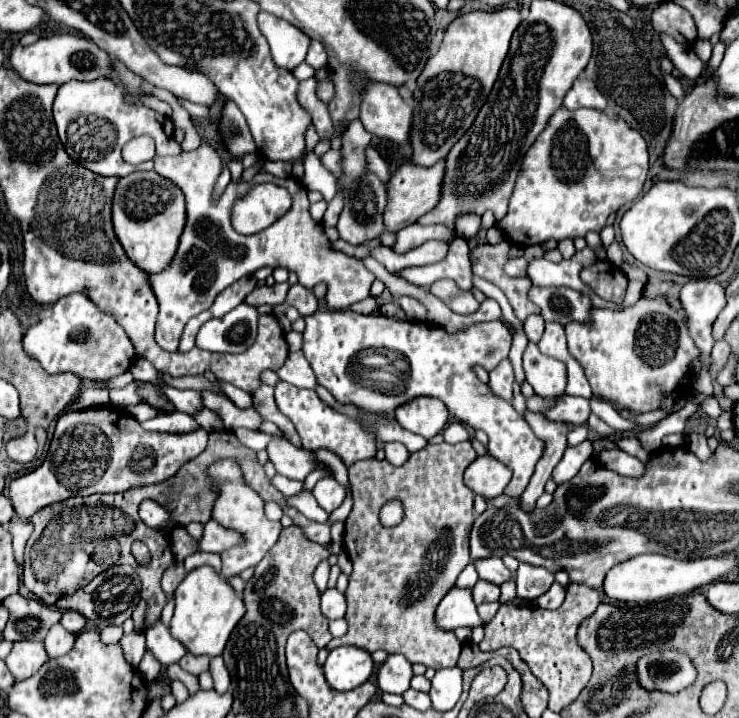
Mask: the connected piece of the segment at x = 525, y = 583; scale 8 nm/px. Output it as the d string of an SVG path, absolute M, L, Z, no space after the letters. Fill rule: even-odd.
M519 563L519 569L515 571L515 581L517 581L517 597L533 601L553 585L555 577L547 569Z

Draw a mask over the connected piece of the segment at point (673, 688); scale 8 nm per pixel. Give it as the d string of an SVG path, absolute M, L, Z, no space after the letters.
M665 649L647 653L637 663L639 681L645 689L659 689L667 693L679 693L695 681L695 667L687 655Z

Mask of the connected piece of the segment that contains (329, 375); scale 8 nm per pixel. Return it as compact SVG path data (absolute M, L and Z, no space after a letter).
M351 309L317 311L315 315L305 317L305 323L307 327L303 331L303 353L315 371L317 383L329 389L339 403L353 403L367 411L391 413L397 409L397 405L405 405L405 401L421 395L441 399L457 421L485 431L489 437L489 455L493 455L513 471L513 479L509 481L505 493L519 497L525 491L525 485L529 483L529 477L533 475L533 469L545 451L545 443L535 437L527 421L513 409L513 405L501 401L499 397L493 397L489 387L481 383L473 371L475 365L483 365L487 371L491 371L503 359L507 359L513 341L509 323L497 319L489 323L473 323L457 333L449 333L443 327L429 325L425 321L395 321L381 313L361 315Z

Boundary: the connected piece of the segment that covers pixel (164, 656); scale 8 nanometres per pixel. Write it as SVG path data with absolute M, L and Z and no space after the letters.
M155 621L147 631L147 649L153 651L153 655L163 663L177 663L187 651L185 647L181 647L181 643L177 643L177 639L171 637L167 625L163 625L163 621Z

